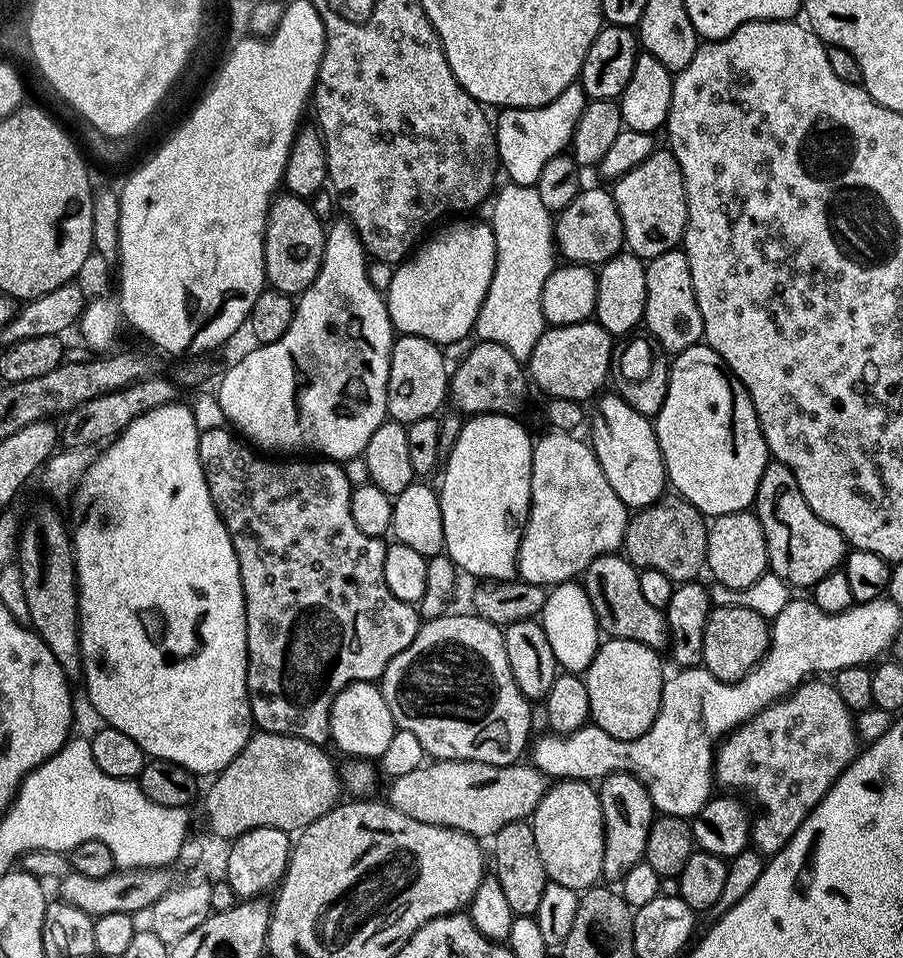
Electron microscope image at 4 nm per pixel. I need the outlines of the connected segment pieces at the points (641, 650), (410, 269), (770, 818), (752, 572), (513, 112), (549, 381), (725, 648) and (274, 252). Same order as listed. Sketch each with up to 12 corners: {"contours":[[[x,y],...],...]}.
{"contours":[[[608,638],[582,679],[590,720],[620,740],[650,730],[661,653]],[[491,223],[452,224],[395,269],[397,333],[462,339],[494,274]],[[831,683],[733,728],[714,780],[771,858],[858,755]],[[755,511],[715,517],[707,571],[724,588],[748,588],[769,571]],[[579,83],[546,106],[503,109],[496,154],[513,184],[535,185],[571,145]],[[592,318],[545,327],[526,361],[545,397],[588,402],[614,368]],[[719,606],[704,627],[702,666],[735,682],[764,658],[767,619]],[[277,195],[264,275],[305,292],[320,269],[325,221],[305,197]]]}

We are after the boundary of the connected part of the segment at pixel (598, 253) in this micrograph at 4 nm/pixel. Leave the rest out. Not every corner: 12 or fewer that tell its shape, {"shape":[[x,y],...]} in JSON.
{"shape":[[585,187],[555,217],[554,243],[599,266],[625,247],[607,187]]}

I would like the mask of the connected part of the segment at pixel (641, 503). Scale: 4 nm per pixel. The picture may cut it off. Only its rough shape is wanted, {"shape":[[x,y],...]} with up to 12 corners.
{"shape":[[599,397],[590,443],[629,510],[665,495],[653,421]]}

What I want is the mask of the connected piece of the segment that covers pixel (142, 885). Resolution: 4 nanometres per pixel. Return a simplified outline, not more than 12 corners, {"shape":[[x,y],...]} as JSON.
{"shape":[[161,868],[69,871],[59,899],[93,918],[147,913],[174,880]]}

